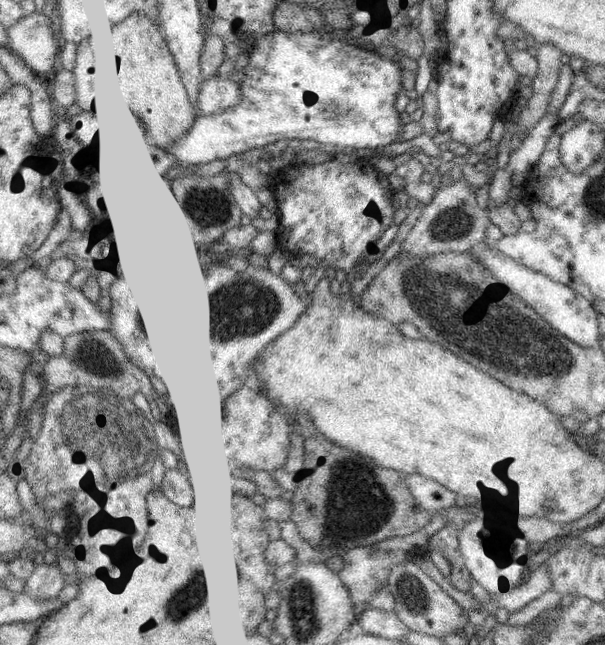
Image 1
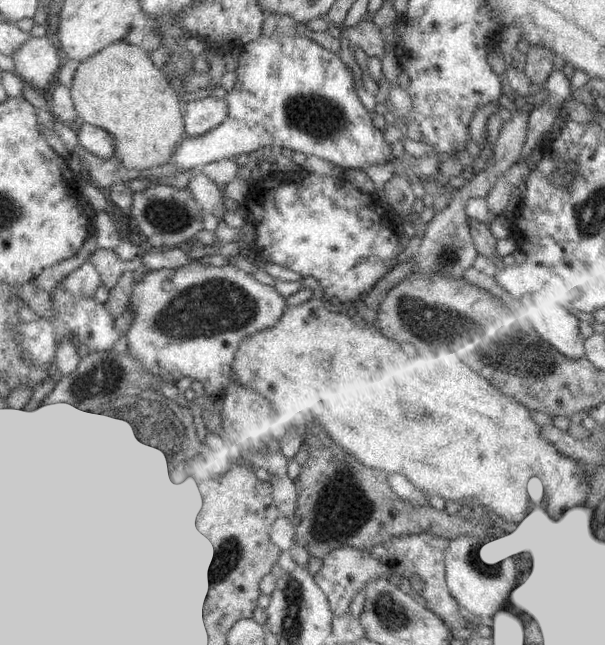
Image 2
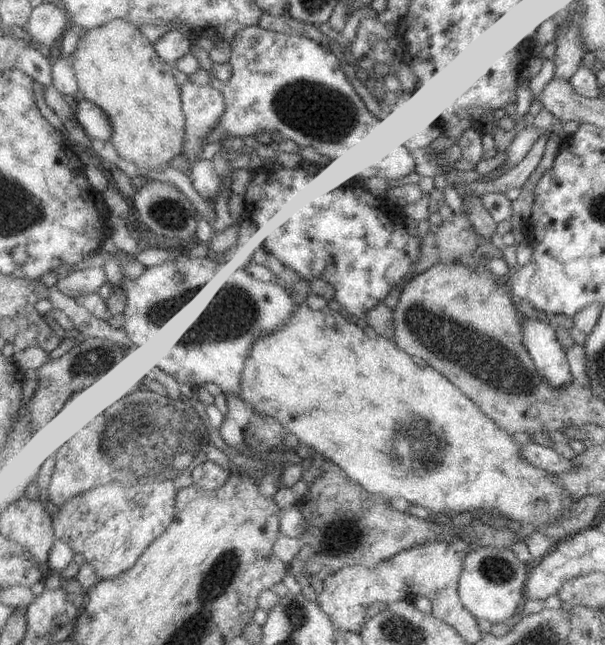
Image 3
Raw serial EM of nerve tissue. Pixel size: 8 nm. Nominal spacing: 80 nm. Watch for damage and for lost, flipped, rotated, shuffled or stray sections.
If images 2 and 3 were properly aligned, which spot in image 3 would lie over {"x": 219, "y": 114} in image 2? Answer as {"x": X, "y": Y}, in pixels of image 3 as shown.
{"x": 215, "y": 100}

